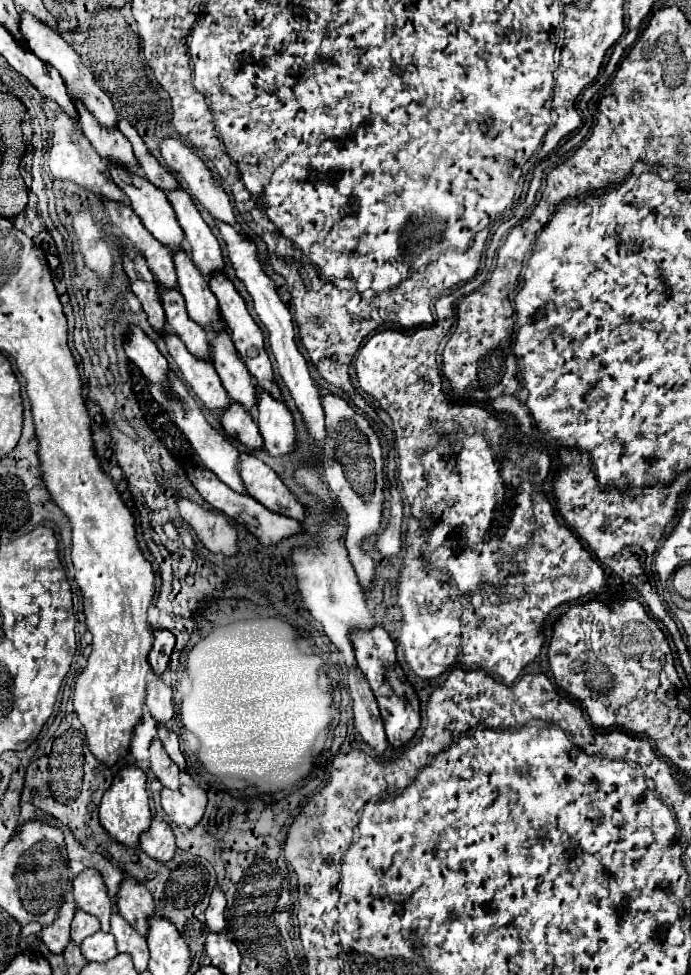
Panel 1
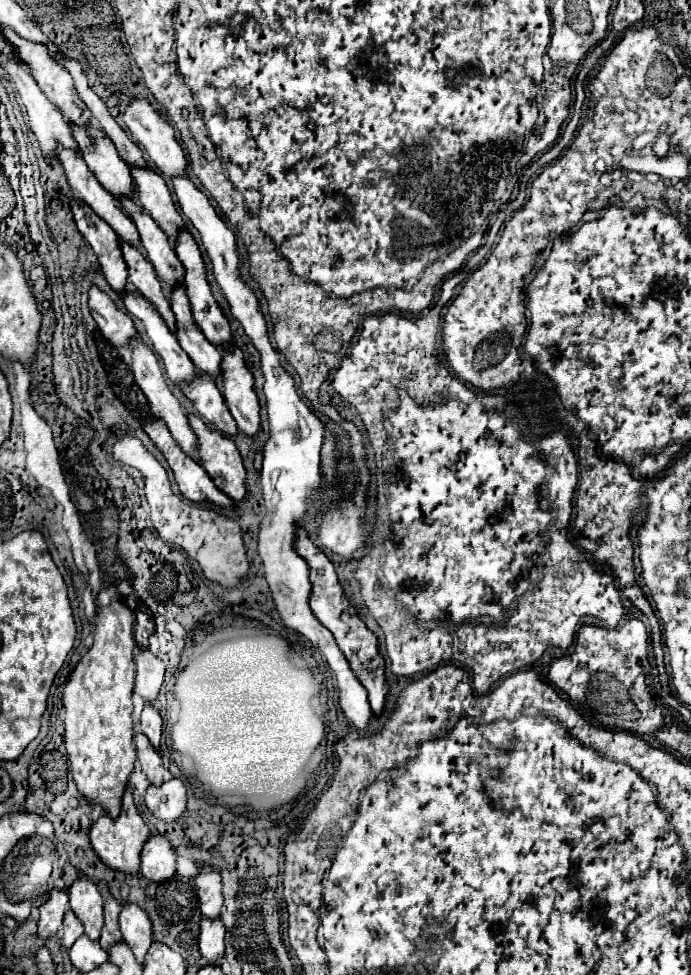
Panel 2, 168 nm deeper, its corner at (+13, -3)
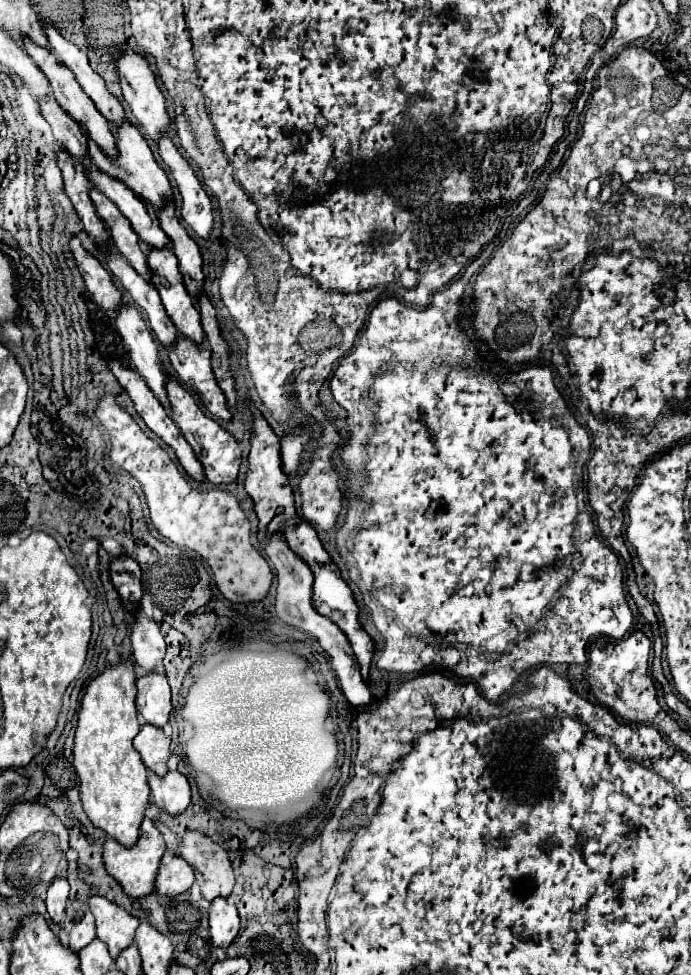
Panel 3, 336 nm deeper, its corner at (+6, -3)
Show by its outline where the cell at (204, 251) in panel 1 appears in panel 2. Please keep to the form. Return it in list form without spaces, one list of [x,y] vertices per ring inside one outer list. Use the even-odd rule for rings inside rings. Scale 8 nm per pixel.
[[[148,166],[130,168],[134,180],[134,194],[140,206],[154,218],[154,222],[166,232],[168,238],[176,236],[178,228],[184,228],[184,220],[176,212],[172,194],[160,174]]]

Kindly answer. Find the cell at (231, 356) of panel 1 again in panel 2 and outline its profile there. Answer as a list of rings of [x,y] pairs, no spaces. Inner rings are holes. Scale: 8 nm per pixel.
[[[176,284],[170,294],[170,308],[176,318],[176,338],[182,346],[182,350],[190,356],[196,368],[202,372],[208,372],[210,376],[218,376],[220,372],[220,350],[206,340],[206,336],[200,332],[198,324],[192,318],[188,296],[184,292],[184,286]]]

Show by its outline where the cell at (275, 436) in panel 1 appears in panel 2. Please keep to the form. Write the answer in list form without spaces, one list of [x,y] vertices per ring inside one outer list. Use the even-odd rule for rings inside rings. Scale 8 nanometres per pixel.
[[[230,344],[222,350],[218,380],[224,402],[234,416],[238,428],[246,434],[256,434],[260,428],[260,406],[254,392],[254,378],[242,360],[242,350]]]

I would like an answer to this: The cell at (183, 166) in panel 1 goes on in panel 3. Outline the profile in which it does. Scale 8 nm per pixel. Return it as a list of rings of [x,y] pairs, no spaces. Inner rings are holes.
[[[123,50],[121,58],[119,58],[119,78],[121,78],[123,98],[129,104],[135,120],[143,128],[145,136],[149,136],[153,142],[159,142],[161,136],[167,134],[167,130],[171,126],[171,118],[167,114],[167,108],[165,108],[165,96],[161,94],[161,90],[155,82],[155,74],[151,72],[149,64],[137,52]]]

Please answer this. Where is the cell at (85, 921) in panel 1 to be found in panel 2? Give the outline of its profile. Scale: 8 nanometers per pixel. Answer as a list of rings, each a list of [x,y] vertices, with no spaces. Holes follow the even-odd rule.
[[[66,908],[64,924],[62,924],[62,930],[60,930],[62,946],[64,946],[64,948],[70,948],[70,946],[78,940],[80,934],[84,934],[84,926],[82,926],[82,922],[76,918],[76,914],[74,914],[70,908]]]

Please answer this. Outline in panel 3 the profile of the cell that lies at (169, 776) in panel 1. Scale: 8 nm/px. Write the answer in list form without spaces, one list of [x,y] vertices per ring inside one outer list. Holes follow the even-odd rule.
[[[145,724],[141,728],[141,732],[135,736],[133,740],[137,752],[143,758],[143,764],[155,772],[157,776],[165,776],[167,774],[167,758],[171,756],[171,740],[163,734],[163,730]]]

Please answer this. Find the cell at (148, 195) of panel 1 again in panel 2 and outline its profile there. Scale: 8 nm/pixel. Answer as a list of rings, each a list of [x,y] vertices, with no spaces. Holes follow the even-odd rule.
[[[72,124],[72,136],[82,150],[88,168],[96,174],[98,182],[116,198],[120,192],[132,196],[132,176],[128,164],[118,156],[116,146],[102,128],[96,126],[76,126]]]

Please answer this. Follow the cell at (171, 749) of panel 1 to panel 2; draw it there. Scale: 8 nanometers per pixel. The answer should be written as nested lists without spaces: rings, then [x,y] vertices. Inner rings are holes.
[[[150,702],[144,704],[144,710],[140,714],[140,722],[142,722],[142,732],[148,736],[148,740],[152,742],[154,748],[160,748],[160,728],[162,728],[162,716],[158,712],[158,708]]]

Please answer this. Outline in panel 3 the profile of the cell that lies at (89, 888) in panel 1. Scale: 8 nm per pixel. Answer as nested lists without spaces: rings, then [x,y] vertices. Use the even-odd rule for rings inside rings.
[[[99,894],[89,896],[87,904],[95,916],[97,938],[107,944],[111,956],[115,958],[123,948],[127,948],[127,944],[133,942],[139,918],[127,914],[121,906]]]

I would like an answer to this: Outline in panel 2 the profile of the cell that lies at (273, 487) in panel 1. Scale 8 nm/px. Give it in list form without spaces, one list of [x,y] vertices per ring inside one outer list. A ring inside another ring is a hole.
[[[188,416],[190,426],[198,438],[200,464],[216,484],[220,492],[232,500],[244,500],[246,496],[246,470],[232,438],[218,430],[210,430],[198,416]]]

